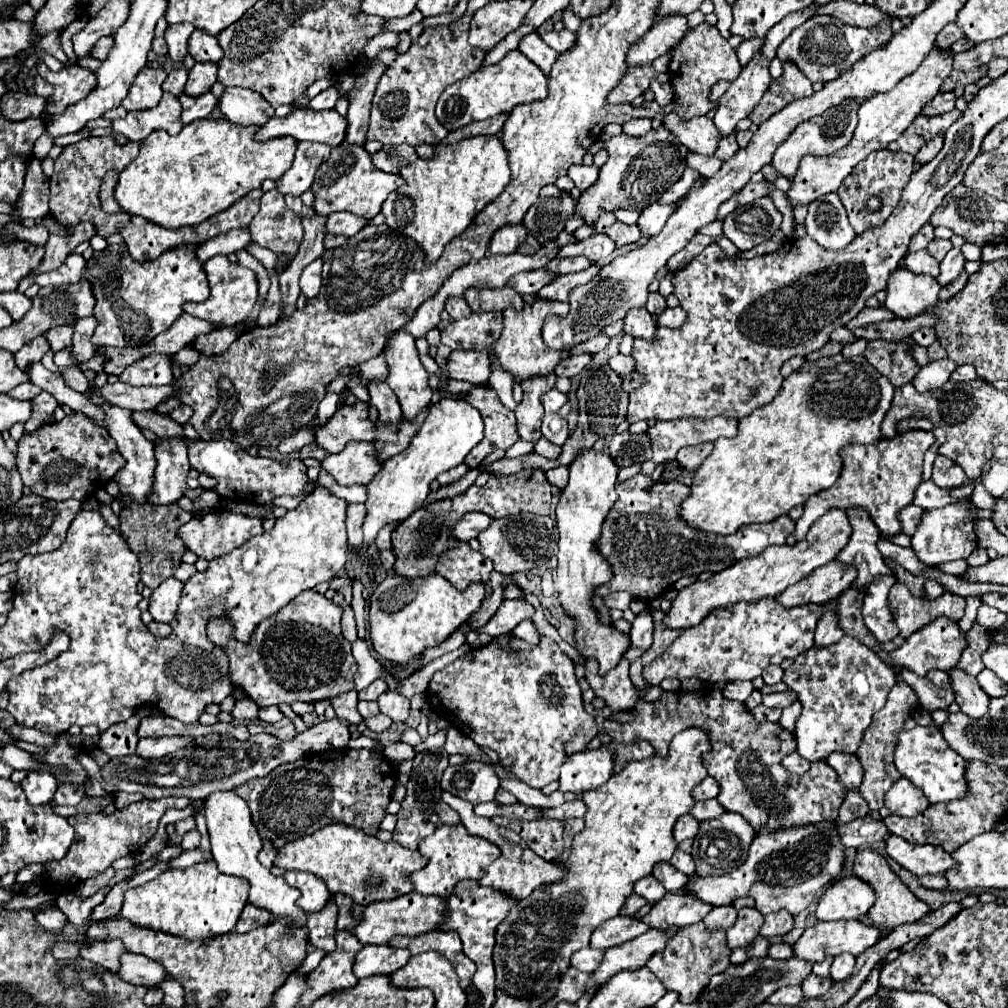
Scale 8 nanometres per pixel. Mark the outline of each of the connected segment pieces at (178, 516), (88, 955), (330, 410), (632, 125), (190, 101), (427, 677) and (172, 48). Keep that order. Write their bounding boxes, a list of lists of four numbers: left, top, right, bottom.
[[119,503,191,589],[81,939,125,971],[318,392,340,427],[623,117,651,135],[179,93,217,125],[399,643,471,697],[165,23,195,61]]

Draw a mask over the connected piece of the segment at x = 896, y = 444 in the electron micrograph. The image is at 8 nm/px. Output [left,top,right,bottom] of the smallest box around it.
[795,429,935,541]

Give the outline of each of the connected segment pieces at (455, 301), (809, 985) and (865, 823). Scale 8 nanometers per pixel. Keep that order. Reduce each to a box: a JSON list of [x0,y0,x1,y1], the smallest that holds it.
[[445,297,471,319],[801,973,833,997],[837,815,889,849]]

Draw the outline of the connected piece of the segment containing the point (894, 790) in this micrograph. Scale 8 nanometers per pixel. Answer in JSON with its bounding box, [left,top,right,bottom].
[885,777,929,817]

